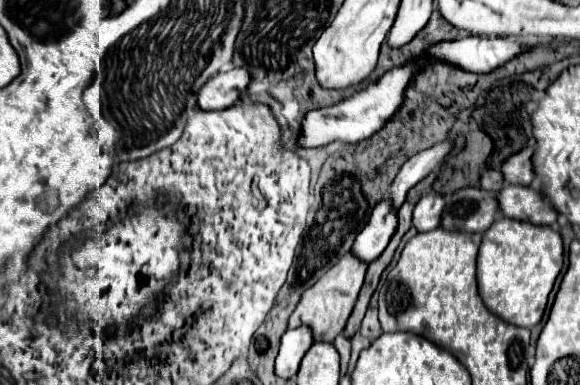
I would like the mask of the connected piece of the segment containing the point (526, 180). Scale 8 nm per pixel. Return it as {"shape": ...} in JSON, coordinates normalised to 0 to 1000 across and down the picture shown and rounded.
{"shape":[[[905,382],[905,387],[898,387],[895,397],[881,403],[881,408],[864,429],[871,475],[909,486],[909,481],[919,470],[916,403],[919,403],[919,382]]]}

